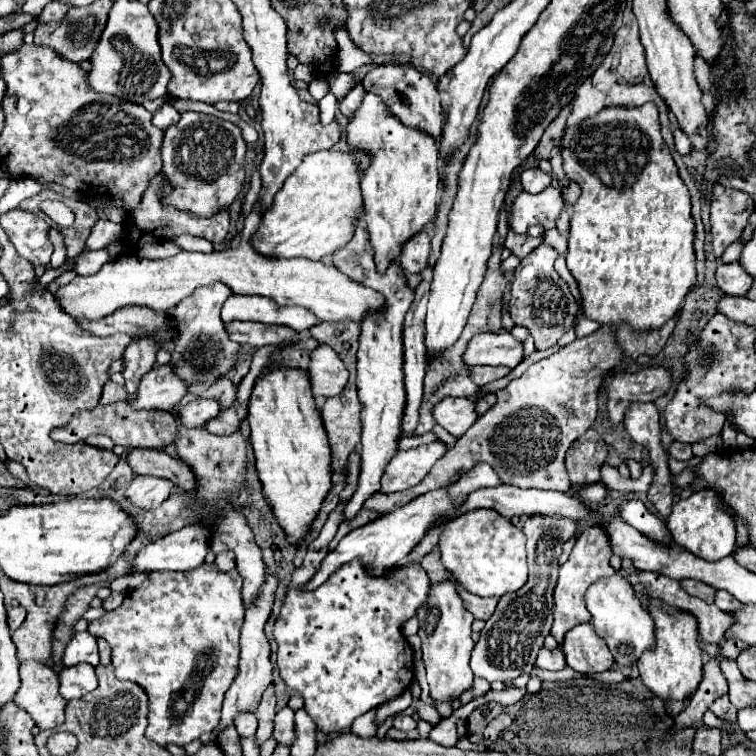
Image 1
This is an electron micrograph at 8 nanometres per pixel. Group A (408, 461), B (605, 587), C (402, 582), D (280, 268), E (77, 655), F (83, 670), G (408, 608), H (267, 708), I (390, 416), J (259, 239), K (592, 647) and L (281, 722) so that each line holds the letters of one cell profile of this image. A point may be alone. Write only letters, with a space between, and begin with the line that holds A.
A
B
C G
D
E
F
H
I
J
K
L

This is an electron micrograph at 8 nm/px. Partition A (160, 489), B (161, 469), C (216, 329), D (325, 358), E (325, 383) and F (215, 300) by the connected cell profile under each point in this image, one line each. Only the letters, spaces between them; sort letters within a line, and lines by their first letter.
A
B
C F
D E

